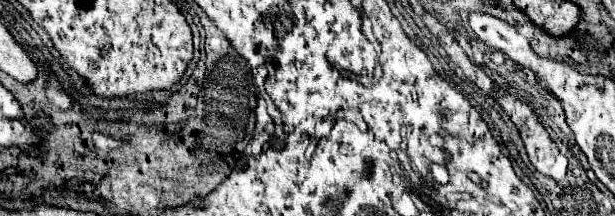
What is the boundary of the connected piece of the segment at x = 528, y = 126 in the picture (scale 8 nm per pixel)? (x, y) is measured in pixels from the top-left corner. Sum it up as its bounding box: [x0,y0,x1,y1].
[497,97,567,181]

